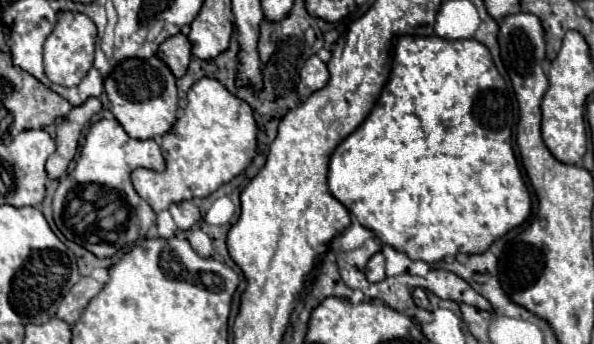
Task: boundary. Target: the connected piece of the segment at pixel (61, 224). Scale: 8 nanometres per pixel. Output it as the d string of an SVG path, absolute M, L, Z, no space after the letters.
M98 120L90 124L76 168L60 180L52 198L54 222L58 230L72 242L84 246L98 258L114 256L120 248L132 246L156 222L154 210L134 192L130 172L134 168L164 170L160 146L148 140L130 138L118 120Z

